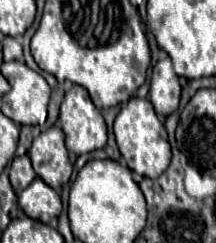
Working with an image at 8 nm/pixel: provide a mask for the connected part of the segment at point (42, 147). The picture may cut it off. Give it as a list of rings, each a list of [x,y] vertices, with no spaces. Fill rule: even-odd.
[[[58,126],[48,128],[34,138],[28,150],[36,174],[54,190],[60,190],[72,176],[72,164],[64,146],[64,132]]]

